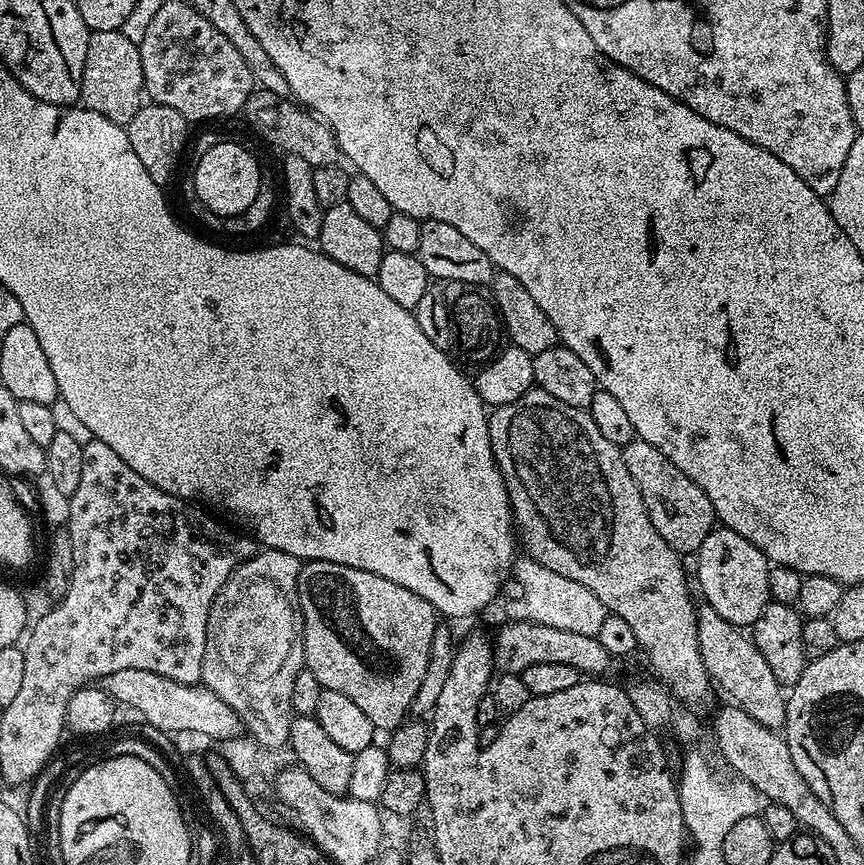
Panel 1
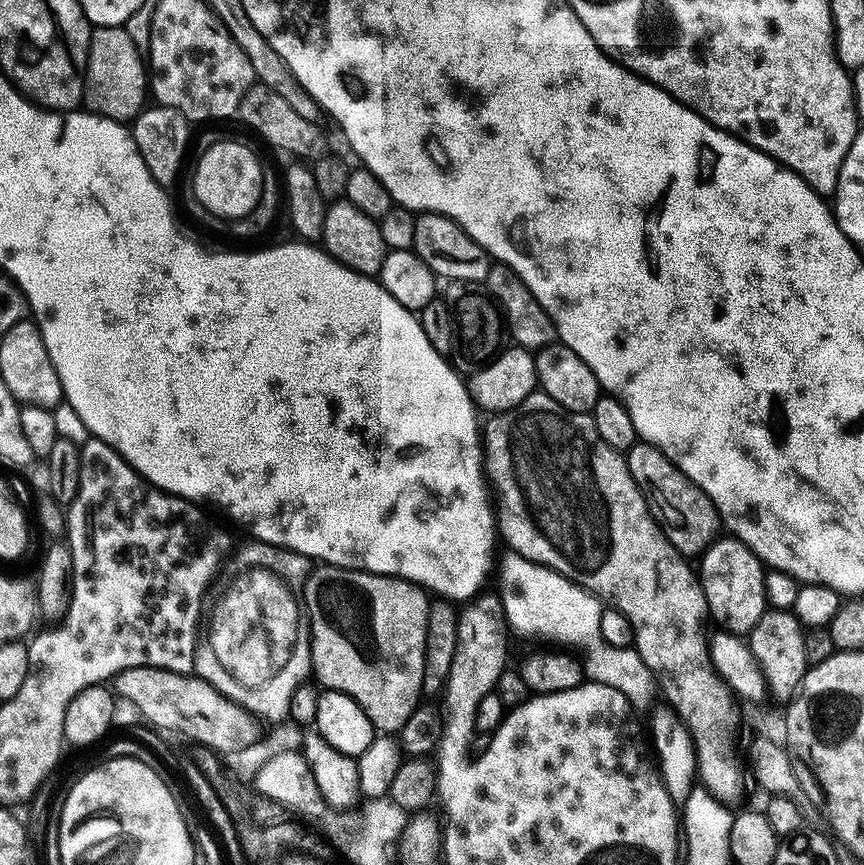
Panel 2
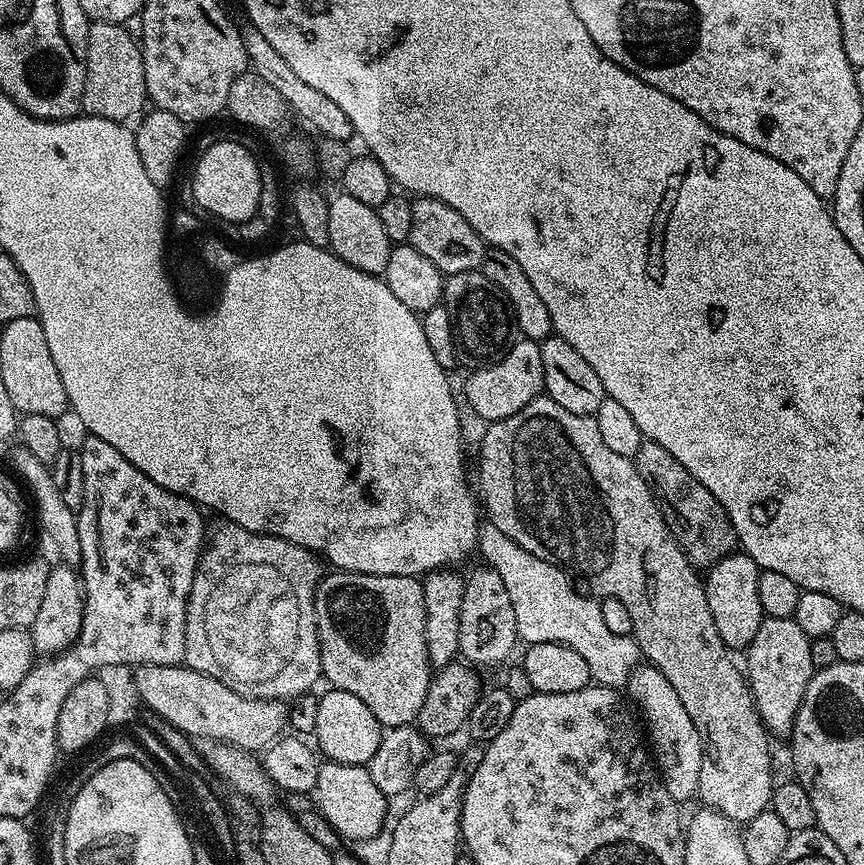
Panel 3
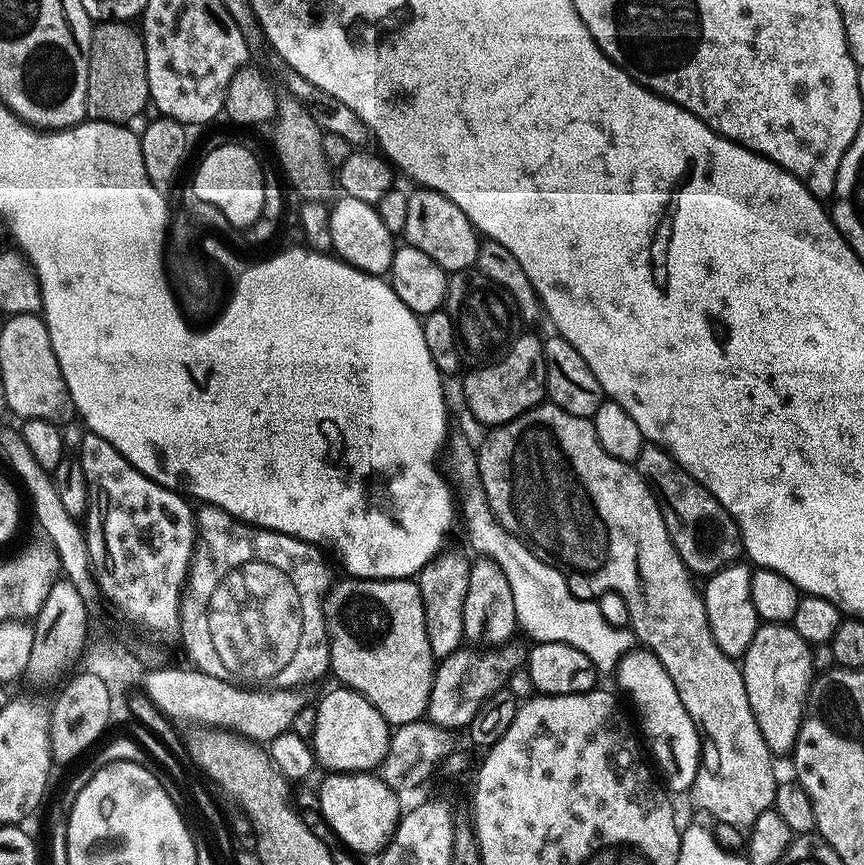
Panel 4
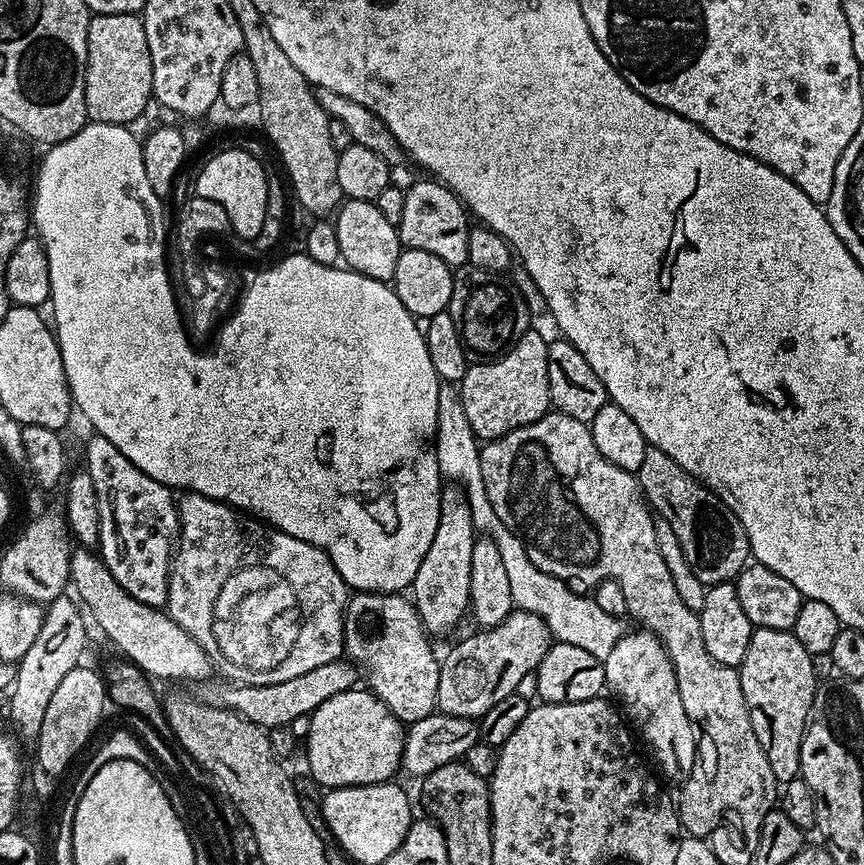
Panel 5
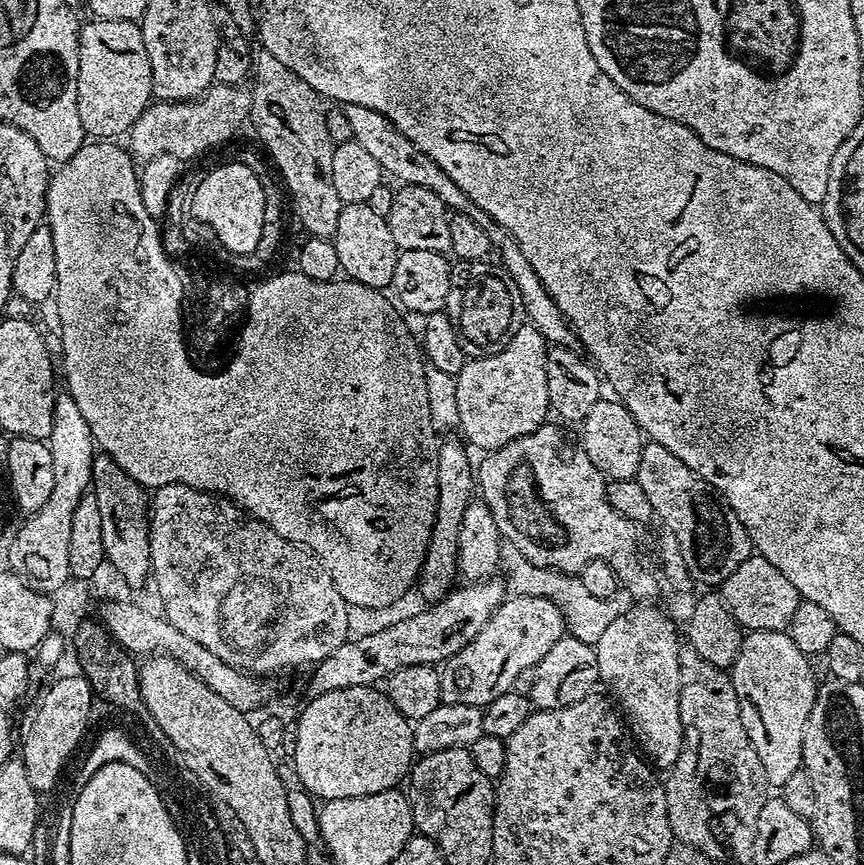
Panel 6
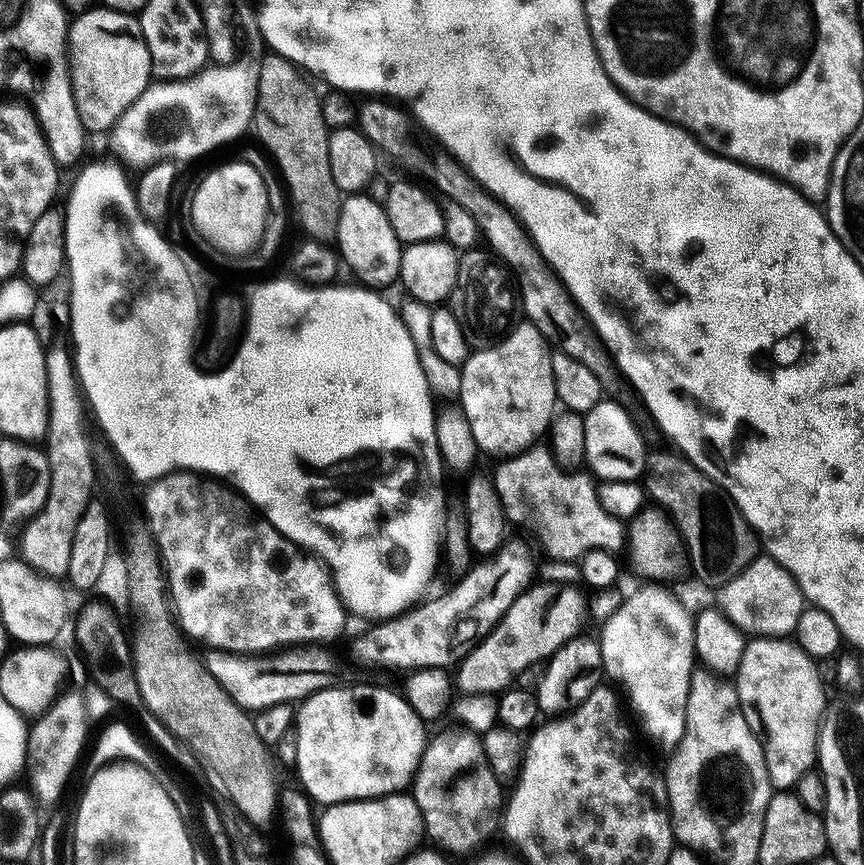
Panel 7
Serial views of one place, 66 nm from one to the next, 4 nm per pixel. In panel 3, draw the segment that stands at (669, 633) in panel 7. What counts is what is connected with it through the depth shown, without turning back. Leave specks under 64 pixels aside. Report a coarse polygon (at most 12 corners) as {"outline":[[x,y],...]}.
{"outline":[[644,662],[626,691],[648,723],[670,798],[700,791],[701,729],[678,690]]}

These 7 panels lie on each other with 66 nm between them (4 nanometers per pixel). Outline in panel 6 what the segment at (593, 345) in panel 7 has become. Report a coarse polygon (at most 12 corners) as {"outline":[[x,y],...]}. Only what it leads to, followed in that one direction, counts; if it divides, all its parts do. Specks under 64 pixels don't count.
{"outline":[[344,104],[357,140],[400,184],[467,214],[504,259],[523,315],[553,345],[572,325],[512,232],[391,117]]}

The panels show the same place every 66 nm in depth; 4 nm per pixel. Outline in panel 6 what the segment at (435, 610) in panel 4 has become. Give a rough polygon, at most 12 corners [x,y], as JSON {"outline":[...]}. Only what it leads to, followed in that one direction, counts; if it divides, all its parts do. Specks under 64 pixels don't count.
{"outline":[[463,439],[438,444],[436,521],[418,577],[424,602],[458,577],[460,531],[474,498]]}

